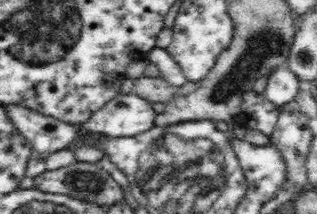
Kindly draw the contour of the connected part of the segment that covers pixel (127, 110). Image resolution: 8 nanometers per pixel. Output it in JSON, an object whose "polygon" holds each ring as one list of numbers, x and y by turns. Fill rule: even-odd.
{"polygon":[[129,93,115,96,110,99,100,110,94,111,91,117,80,127,79,132,87,131,114,138,133,137,137,134,146,132,155,127,156,112,152,107,152,103,137,94]]}

